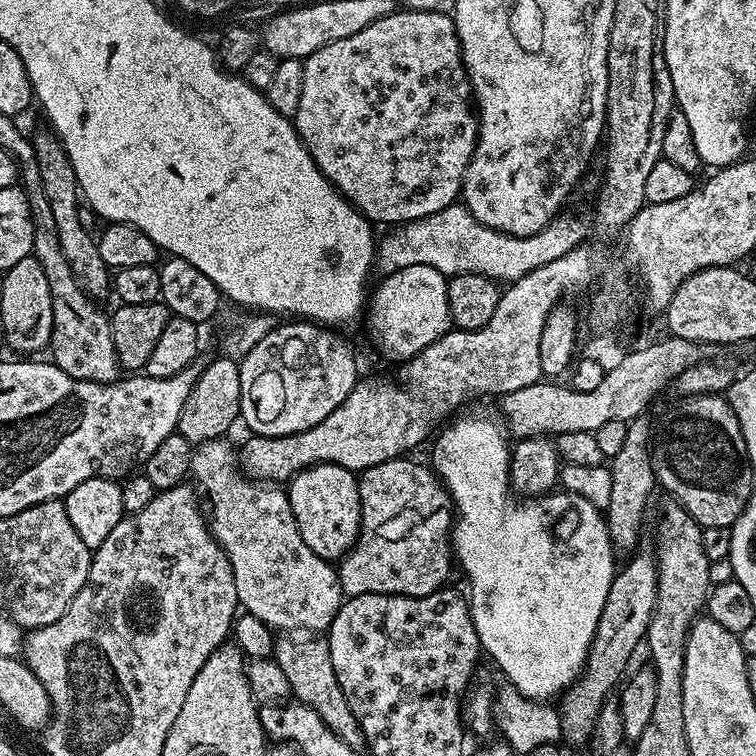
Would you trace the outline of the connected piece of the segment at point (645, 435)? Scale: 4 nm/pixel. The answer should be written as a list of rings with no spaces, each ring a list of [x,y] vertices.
[[[644,418],[627,421],[626,442],[623,443],[622,450],[610,459],[612,477],[606,519],[612,547],[620,554],[632,554],[637,551],[636,543],[640,540],[640,531],[644,528],[644,515],[648,512],[648,499],[651,498],[652,491],[657,491],[658,488],[656,471],[652,465],[654,428],[652,432],[646,421]]]

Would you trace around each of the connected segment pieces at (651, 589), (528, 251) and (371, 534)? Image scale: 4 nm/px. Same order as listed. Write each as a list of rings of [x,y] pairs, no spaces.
[[[640,550],[629,560],[632,561],[625,568],[623,565],[612,580],[610,594],[606,596],[606,606],[602,608],[598,630],[592,639],[592,649],[588,652],[584,671],[581,672],[580,679],[563,693],[558,704],[563,739],[568,739],[572,744],[584,744],[587,740],[589,743],[593,739],[600,711],[606,707],[607,700],[604,699],[611,694],[616,683],[619,685],[625,679],[629,671],[628,663],[631,662],[636,647],[639,644],[641,647],[648,635],[650,618],[654,614],[658,598],[656,558],[651,551]]]
[[[457,202],[424,219],[413,220],[396,229],[387,231],[384,238],[376,245],[375,258],[372,261],[373,281],[379,282],[398,268],[408,265],[432,266],[442,276],[458,273],[480,273],[497,282],[511,282],[524,277],[532,270],[538,269],[570,250],[581,247],[590,232],[590,222],[580,216],[563,213],[557,216],[538,234],[516,236],[507,235],[493,228],[480,224],[470,214],[463,203]]]
[[[401,458],[370,466],[359,473],[360,533],[354,546],[339,561],[340,585],[345,597],[358,594],[390,594],[391,596],[425,596],[434,594],[449,583],[448,571],[454,568],[450,543],[454,523],[452,495],[427,463]]]

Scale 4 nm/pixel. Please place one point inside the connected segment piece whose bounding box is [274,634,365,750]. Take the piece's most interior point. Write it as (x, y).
(306, 662)

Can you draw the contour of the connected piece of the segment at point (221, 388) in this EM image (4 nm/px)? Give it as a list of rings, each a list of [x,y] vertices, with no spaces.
[[[212,360],[200,369],[200,377],[194,382],[190,390],[190,398],[186,398],[186,406],[182,406],[182,414],[178,414],[176,431],[182,438],[186,438],[199,446],[227,437],[232,423],[239,421],[240,399],[242,398],[241,379],[239,377],[240,365],[232,360]]]

